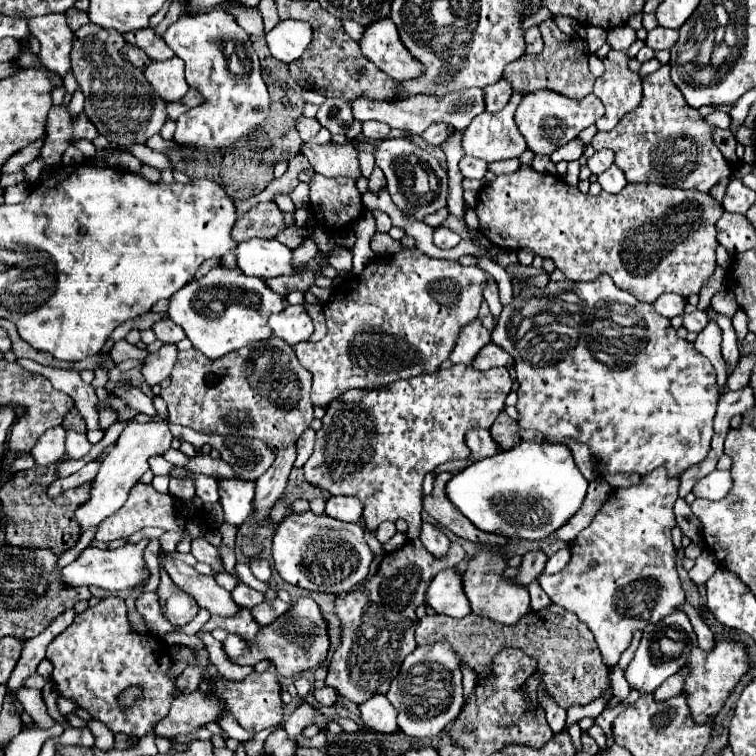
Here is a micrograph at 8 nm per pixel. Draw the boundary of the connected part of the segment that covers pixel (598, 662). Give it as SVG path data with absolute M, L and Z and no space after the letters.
M550 605L546 609L540 609L538 613L530 611L526 613L526 617L522 617L522 621L510 627L486 621L474 613L462 619L454 619L448 615L426 615L416 627L416 643L430 645L436 641L448 641L460 661L476 671L478 679L488 679L494 675L492 661L496 653L506 647L522 649L528 657L538 661L540 683L544 683L546 695L550 695L562 709L574 705L588 705L590 701L598 699L608 687L608 667L602 661L602 655L590 629L582 625L574 613L552 609L560 607Z

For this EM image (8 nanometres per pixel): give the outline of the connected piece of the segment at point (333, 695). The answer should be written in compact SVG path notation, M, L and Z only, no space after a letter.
M324 685L322 689L314 689L314 697L320 705L334 705L338 701L338 693L334 687Z

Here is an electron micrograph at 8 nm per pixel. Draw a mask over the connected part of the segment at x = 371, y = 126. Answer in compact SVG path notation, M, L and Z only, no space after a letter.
M366 121L362 123L362 135L368 141L384 141L390 137L390 125L378 121Z

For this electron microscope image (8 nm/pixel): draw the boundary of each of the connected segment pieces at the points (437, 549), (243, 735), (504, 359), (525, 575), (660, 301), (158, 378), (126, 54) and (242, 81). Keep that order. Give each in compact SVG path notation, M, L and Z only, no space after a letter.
M424 523L422 525L422 533L420 533L420 541L424 543L424 547L434 555L434 557L444 557L450 549L450 539L434 525Z
M222 713L220 721L216 721L216 723L218 723L218 727L220 727L228 737L232 737L232 739L246 741L246 739L252 739L252 737L254 737L254 733L248 733L246 729L242 729L242 727L238 725L238 721L234 721L234 719L230 717L230 713Z
M488 343L476 357L474 367L484 371L484 369L492 369L492 367L508 367L514 365L514 359L510 357L510 353L506 353L504 349L498 349L498 345Z
M536 549L536 551L526 553L526 555L524 555L524 561L522 561L522 565L520 565L520 573L518 573L518 577L516 577L516 583L520 583L520 585L530 585L530 583L542 573L546 561L548 561L548 557L546 557L546 553L544 553L542 549Z
M664 293L664 295L658 297L652 305L654 305L656 313L672 319L672 317L676 317L676 315L682 315L684 299L682 299L680 295L674 295L674 293Z
M162 345L156 353L150 353L144 361L142 375L150 387L160 385L164 379L170 377L174 365L178 361L178 347L176 345Z
M124 45L122 47L122 59L126 59L128 63L132 63L134 67L142 67L142 69L152 63L152 59L142 49L138 49L134 45Z
M208 11L182 17L162 35L166 45L186 63L186 81L190 89L202 93L204 103L176 119L174 141L192 147L204 155L214 155L250 135L268 119L270 97L260 75L260 59L250 37L226 11Z

